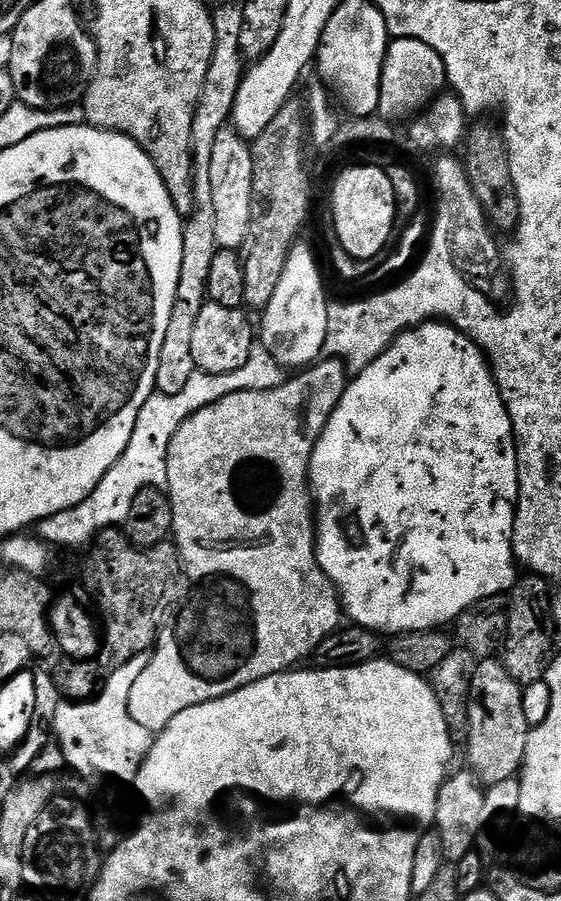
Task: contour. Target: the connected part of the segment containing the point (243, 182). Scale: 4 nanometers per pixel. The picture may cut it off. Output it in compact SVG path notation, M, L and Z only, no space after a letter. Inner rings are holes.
M228 126L221 128L218 138L214 138L214 154L210 154L210 186L214 190L214 234L217 245L243 249L246 234L250 234L254 162L249 141Z

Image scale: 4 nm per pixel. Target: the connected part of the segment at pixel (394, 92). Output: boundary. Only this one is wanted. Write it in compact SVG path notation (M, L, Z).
M393 39L382 66L382 82L378 94L379 117L381 120L397 122L407 121L424 111L437 96L445 91L448 84L448 69L440 55L426 42L417 40Z

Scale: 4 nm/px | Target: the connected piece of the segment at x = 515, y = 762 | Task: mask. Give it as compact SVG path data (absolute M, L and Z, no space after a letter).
M484 658L477 663L468 703L470 722L468 723L466 751L468 751L468 760L472 763L469 764L471 771L476 773L476 779L480 781L481 785L487 786L513 779L524 767L530 727L526 715L523 714L523 692L521 684L504 669L504 665L499 659Z

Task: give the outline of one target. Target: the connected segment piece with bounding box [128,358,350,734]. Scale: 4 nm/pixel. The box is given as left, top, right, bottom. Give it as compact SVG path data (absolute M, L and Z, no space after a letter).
M324 358L319 362L295 373L293 378L285 379L282 386L274 390L242 390L234 394L226 394L218 398L210 406L198 410L174 434L168 451L168 483L166 491L172 499L172 536L176 549L180 551L182 576L192 589L180 608L180 613L169 619L159 629L154 647L148 657L146 670L138 674L134 686L130 686L130 718L138 722L147 732L159 734L182 710L190 710L190 706L198 706L202 702L210 702L230 694L234 690L242 690L250 682L258 682L267 676L295 669L299 660L304 660L315 653L317 646L332 632L341 627L342 601L332 580L322 570L316 557L316 522L314 519L314 497L310 487L310 462L314 454L314 446L326 426L330 422L330 414L338 406L342 394L350 383L348 365L343 360Z

